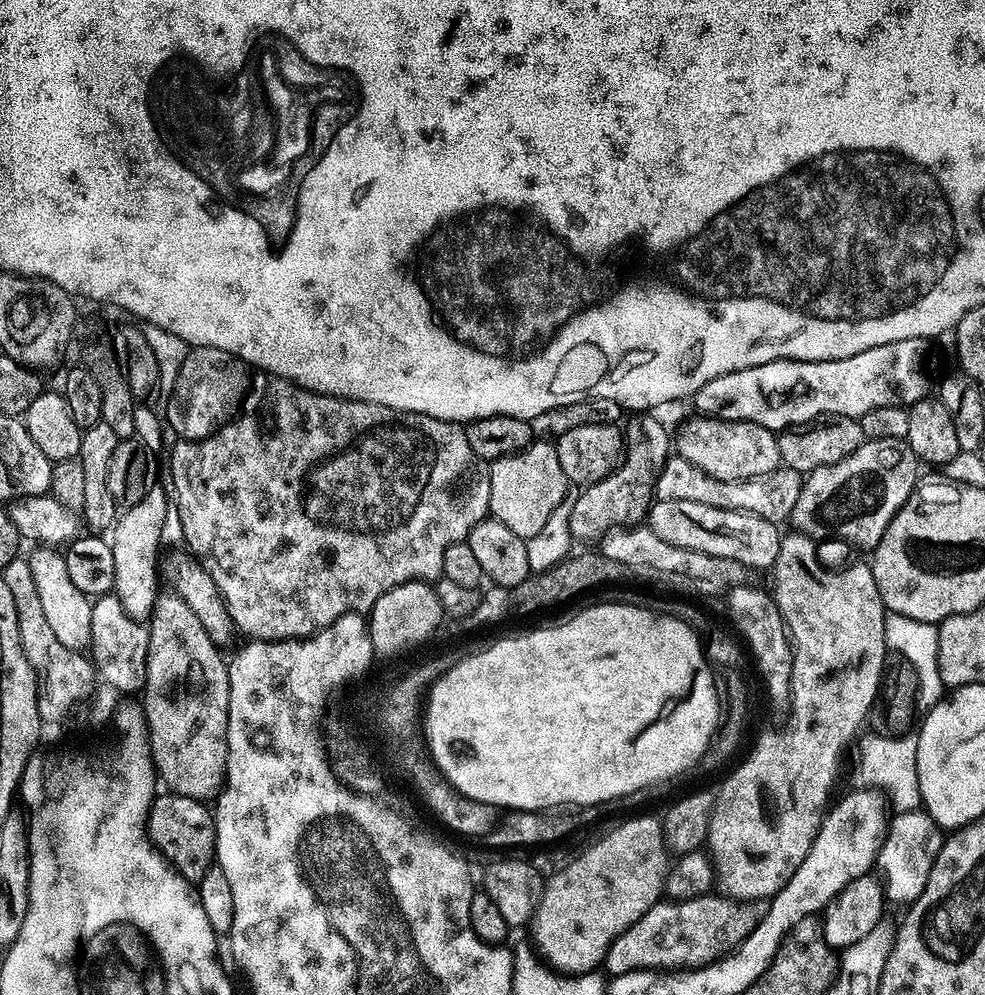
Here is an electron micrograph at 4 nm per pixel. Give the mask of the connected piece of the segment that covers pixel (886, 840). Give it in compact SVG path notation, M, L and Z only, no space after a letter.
M923 810L896 812L893 817L887 821L874 864L878 872L880 868L878 876L882 881L883 895L891 903L893 900L896 904L910 906L922 894L926 878L930 878L930 866L934 866L934 858L938 858L945 837Z

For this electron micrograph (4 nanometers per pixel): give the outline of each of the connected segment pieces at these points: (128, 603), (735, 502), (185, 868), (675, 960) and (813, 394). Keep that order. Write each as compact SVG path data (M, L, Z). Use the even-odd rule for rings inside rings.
M154 486L132 508L127 509L117 519L110 532L110 543L114 554L115 589L118 602L136 620L147 621L154 610L158 595L156 588L156 559L160 556L160 539L164 536L164 527L168 524L168 496Z
M679 454L669 455L667 462L662 466L662 470L656 479L656 500L673 500L674 502L702 502L702 506L714 506L718 510L734 510L735 512L749 512L758 518L766 518L766 522L777 526L791 521L792 511L798 502L798 494L802 494L804 481L801 473L796 472L793 468L779 467L770 474L759 476L753 480L723 480L714 478Z
M157 795L148 808L146 836L156 850L185 880L199 882L213 865L216 854L216 822L207 803L189 796Z
M709 894L706 896L699 896L693 900L672 900L671 902L661 902L655 904L650 910L646 910L646 914L642 914L642 918L638 918L638 922L634 922L634 926L630 926L630 930L626 930L619 938L608 947L608 953L604 959L603 967L608 968L607 975L609 977L617 976L618 974L626 974L633 972L639 968L654 968L657 970L679 970L681 968L701 968L704 964L712 964L721 956L739 948L740 943L748 937L751 932L758 926L758 922L768 912L768 900L738 900L727 894Z
M906 338L902 342L890 342L886 346L874 346L874 350L862 350L862 354L854 354L850 358L842 358L841 360L775 360L774 362L766 362L762 366L722 374L718 378L706 382L706 386L702 386L702 390L696 392L694 403L696 403L696 408L700 411L697 413L701 417L718 420L745 420L773 430L787 430L796 427L797 424L811 424L813 420L827 415L855 416L859 418L862 414L866 414L866 410L874 410L874 406L911 406L929 395L928 376L924 373L924 355L928 352L928 346L930 346L928 340Z

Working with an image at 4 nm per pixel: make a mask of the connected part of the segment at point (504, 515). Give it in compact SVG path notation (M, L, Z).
M548 438L533 439L531 444L521 452L515 452L509 456L503 456L497 460L491 461L488 473L490 474L490 506L489 513L506 526L510 526L510 530L514 530L514 534L518 534L518 538L529 540L534 538L542 530L542 526L546 526L550 514L554 514L554 510L558 510L558 506L563 500L569 499L570 481L566 470L562 468L562 462L558 458L557 445L548 440Z

